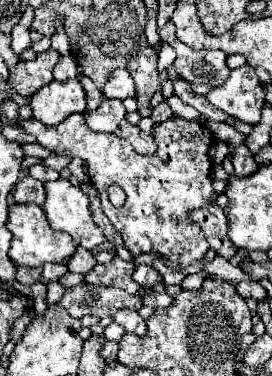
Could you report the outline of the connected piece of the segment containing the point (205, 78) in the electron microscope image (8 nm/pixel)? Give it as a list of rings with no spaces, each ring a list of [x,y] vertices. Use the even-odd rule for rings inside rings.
[[[166,24],[160,30],[160,38],[168,42],[176,50],[176,72],[190,84],[208,84],[210,88],[218,88],[230,76],[230,68],[226,66],[226,54],[220,50],[194,50],[182,44],[174,36],[174,24]]]

